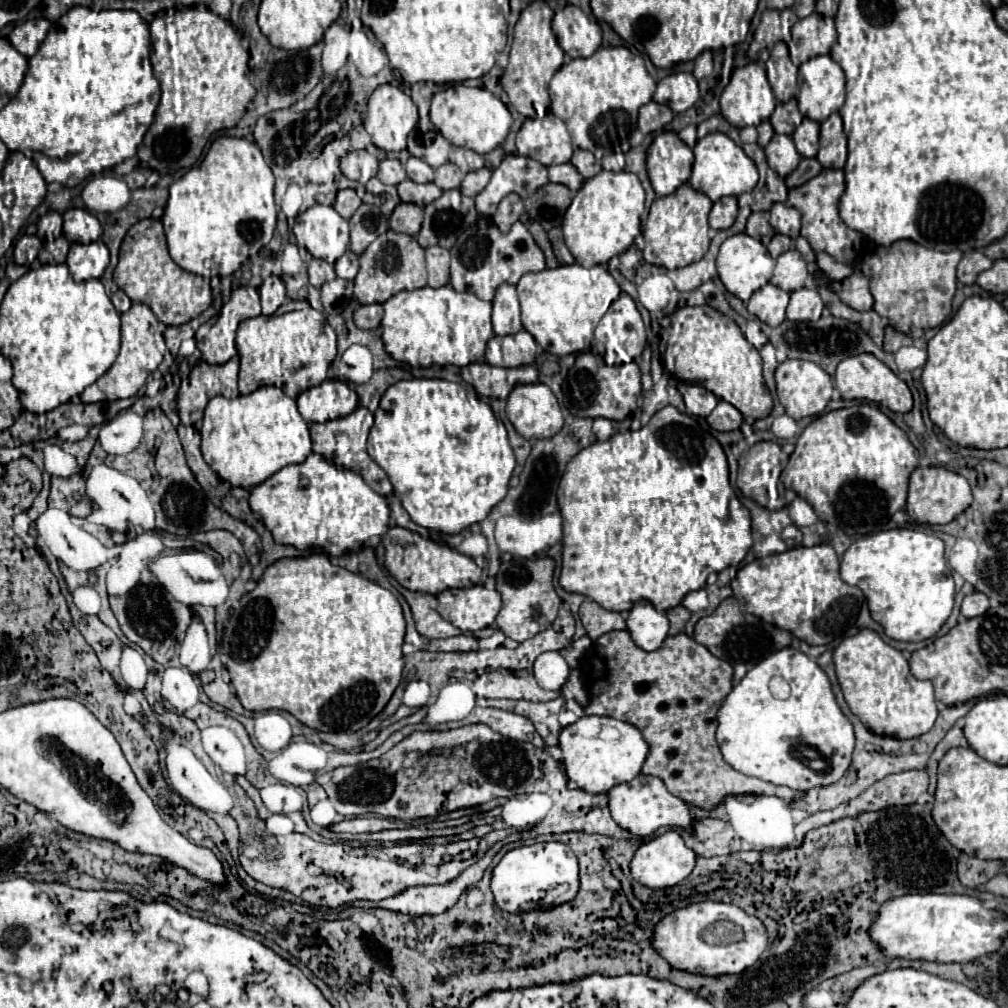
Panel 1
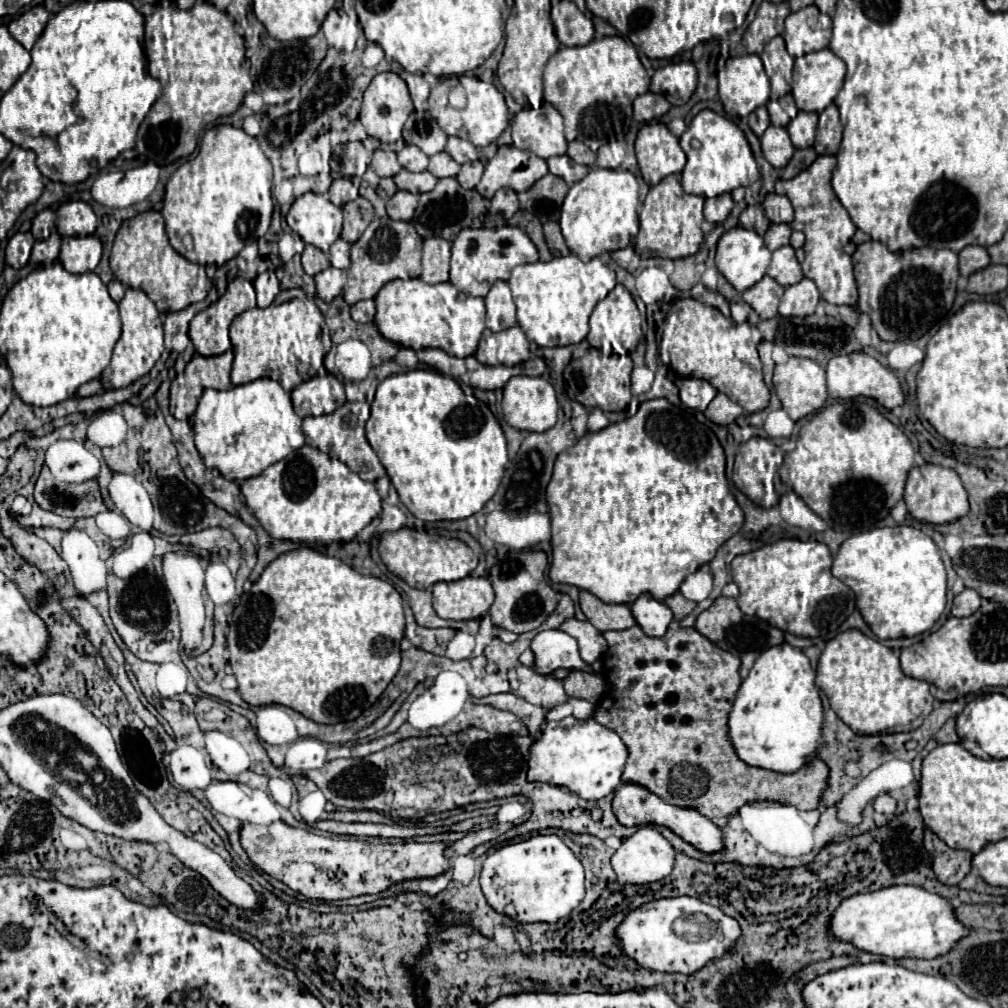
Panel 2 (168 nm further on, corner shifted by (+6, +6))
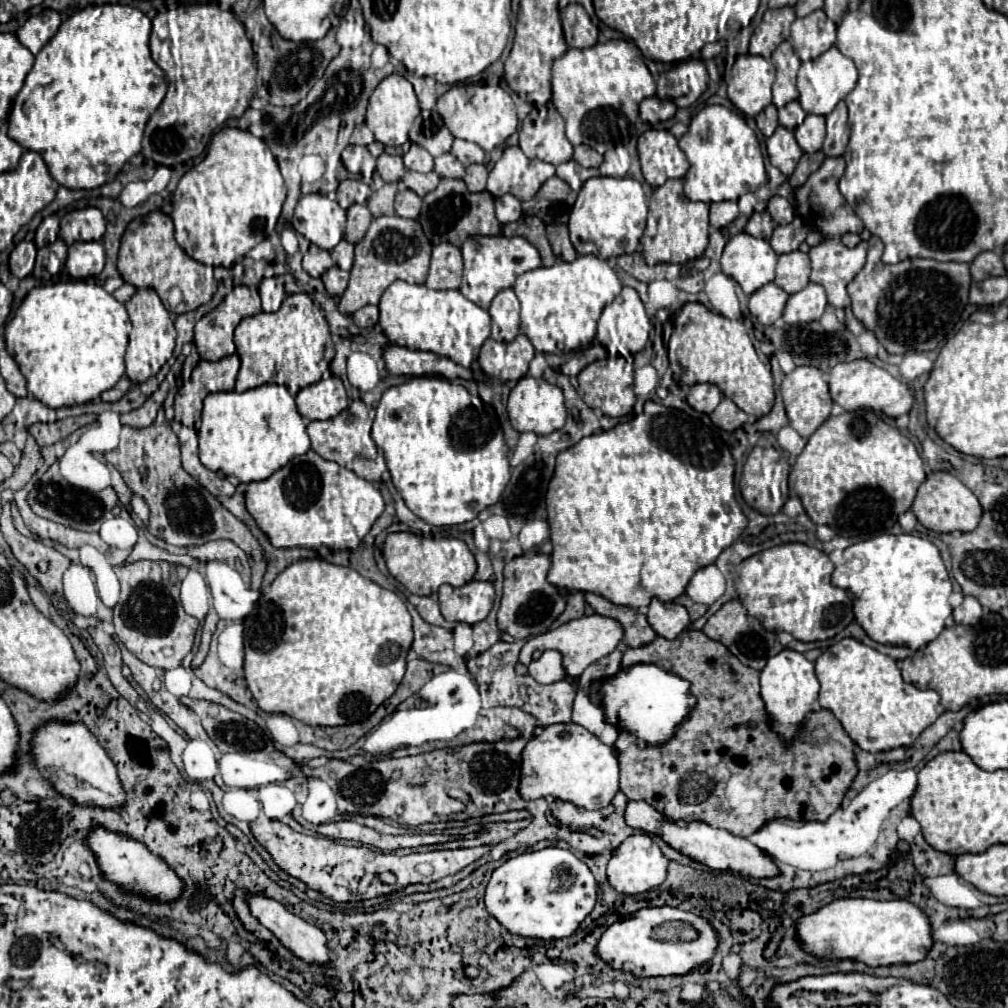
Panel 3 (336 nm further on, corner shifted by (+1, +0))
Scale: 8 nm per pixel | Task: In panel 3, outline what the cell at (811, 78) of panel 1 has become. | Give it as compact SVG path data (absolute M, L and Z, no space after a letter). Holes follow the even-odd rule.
M835 46L823 52L819 58L803 62L797 74L797 90L799 90L799 104L807 114L821 114L827 116L857 84L857 68L853 60L843 56Z

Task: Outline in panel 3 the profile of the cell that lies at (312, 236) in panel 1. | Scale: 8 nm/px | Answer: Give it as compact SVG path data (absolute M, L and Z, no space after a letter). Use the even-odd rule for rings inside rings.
M307 194L297 202L291 224L311 244L331 252L343 240L345 210L323 194Z

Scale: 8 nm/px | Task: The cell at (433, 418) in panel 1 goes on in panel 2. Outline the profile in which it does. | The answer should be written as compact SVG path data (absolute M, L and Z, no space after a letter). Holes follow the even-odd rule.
M410 370L410 372L404 372L404 374L392 374L388 376L376 390L376 398L372 402L372 408L370 408L370 418L366 422L366 438L370 442L370 446L376 450L382 466L386 468L388 476L390 476L390 482L392 486L396 488L402 504L420 520L460 520L460 518L468 518L476 512L480 512L484 508L484 504L496 494L498 486L500 486L500 480L502 480L502 474L504 474L504 464L508 462L508 454L506 454L506 438L504 438L504 432L498 424L498 420L494 418L494 414L490 412L490 408L480 402L473 395L466 396L462 392L462 388L458 386L458 382L450 376L444 376L440 372L434 372L434 370Z

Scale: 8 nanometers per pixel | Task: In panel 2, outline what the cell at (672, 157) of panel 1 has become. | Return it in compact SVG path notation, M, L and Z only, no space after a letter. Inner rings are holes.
M662 122L644 124L636 136L636 158L646 184L654 186L664 176L680 174L686 164L678 138Z

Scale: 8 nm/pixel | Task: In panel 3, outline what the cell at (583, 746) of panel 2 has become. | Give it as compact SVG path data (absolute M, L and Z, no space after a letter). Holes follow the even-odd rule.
M573 722L547 726L527 742L521 758L519 790L525 800L553 796L585 810L601 810L619 790L619 760L613 748Z

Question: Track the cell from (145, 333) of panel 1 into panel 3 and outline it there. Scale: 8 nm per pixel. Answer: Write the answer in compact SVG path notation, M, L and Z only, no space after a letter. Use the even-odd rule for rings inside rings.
M151 288L137 290L133 294L133 298L125 304L125 308L127 308L131 324L133 324L133 330L129 334L129 346L125 352L125 368L127 368L125 374L133 384L141 384L141 382L149 380L151 376L155 376L161 370L161 366L171 358L177 332L175 332L169 312L161 304L157 292Z

